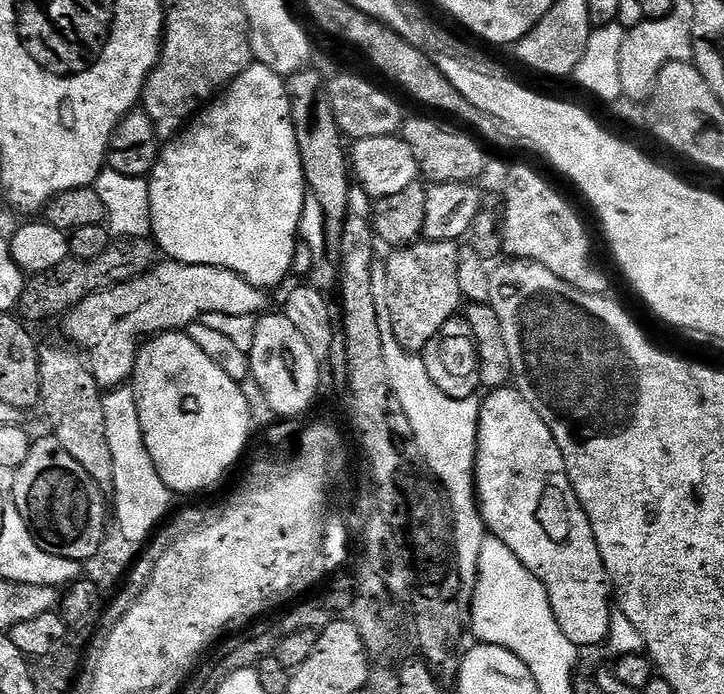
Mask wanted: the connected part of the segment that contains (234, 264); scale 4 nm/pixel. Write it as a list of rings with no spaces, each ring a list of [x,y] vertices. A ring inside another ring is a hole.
[[[249,64],[245,72],[223,89],[183,131],[161,147],[147,181],[152,236],[157,249],[163,255],[165,252],[169,261],[218,266],[259,288],[273,290],[278,287],[296,260],[306,195],[285,77],[265,64]]]

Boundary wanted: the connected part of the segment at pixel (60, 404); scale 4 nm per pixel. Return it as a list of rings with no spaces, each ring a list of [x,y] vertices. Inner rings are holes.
[[[48,344],[39,349],[40,354],[40,402],[48,415],[51,435],[62,442],[62,450],[90,474],[90,478],[101,490],[112,487],[114,457],[110,455],[110,442],[106,442],[106,414],[102,389],[96,377],[86,367],[85,361],[75,356],[71,347]]]

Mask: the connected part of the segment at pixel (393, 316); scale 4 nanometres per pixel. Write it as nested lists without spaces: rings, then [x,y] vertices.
[[[424,240],[393,251],[388,260],[388,281],[382,288],[388,291],[386,320],[394,338],[407,352],[423,353],[424,347],[457,315],[462,308],[458,290],[458,254],[461,245],[454,240]]]

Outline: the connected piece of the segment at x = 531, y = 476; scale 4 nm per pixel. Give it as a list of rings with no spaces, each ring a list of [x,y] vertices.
[[[515,387],[498,388],[487,395],[480,406],[480,429],[476,439],[476,499],[480,501],[484,527],[491,535],[506,542],[506,546],[518,554],[518,562],[542,582],[562,634],[566,634],[577,649],[603,645],[614,611],[610,581],[594,530],[574,494],[562,450],[558,450],[558,442],[554,442],[550,426],[542,422],[538,410],[534,410]]]

